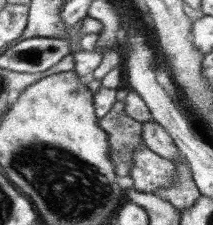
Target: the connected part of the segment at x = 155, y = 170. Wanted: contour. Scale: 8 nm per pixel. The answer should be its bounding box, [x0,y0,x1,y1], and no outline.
[130,145,177,194]

